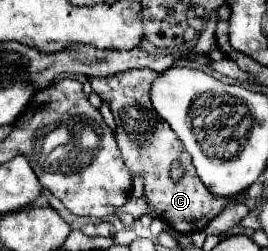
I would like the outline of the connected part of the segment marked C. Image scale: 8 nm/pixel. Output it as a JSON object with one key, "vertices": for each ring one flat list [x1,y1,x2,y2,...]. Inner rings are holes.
{"vertices":[[129,69,119,75,101,77,101,79,89,77,89,79,91,79,93,91,99,93,101,99,107,99,111,105,115,125,117,125,115,133,117,133,119,151,123,153,129,173,133,177,141,177,145,181,143,195,145,195,149,207,153,209,153,215,165,219,171,229,187,235,187,233,205,229,207,223,213,221,227,205,243,203,247,199,247,193,241,193,241,197,233,197,233,199,225,201,223,197,213,197,213,193,209,193,209,189,205,189,205,185,201,183,201,179,197,177,197,173,193,169,189,153,183,151,179,137,173,133,173,129,169,127,167,121,157,117,157,111,151,105,149,85,153,85,153,81,157,77,159,77,159,73,153,69],[175,161,179,165,183,165,183,169,185,169,185,173,179,181,173,181,173,177,171,177,171,165]]}

